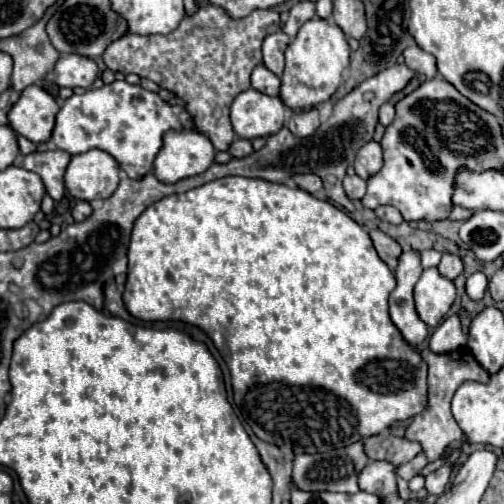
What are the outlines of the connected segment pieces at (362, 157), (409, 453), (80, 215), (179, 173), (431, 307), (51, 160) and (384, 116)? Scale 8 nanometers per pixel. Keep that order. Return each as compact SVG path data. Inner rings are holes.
M370 140L370 142L366 142L358 150L358 154L354 158L354 170L356 170L356 174L360 178L366 180L372 174L376 174L380 168L382 168L382 150L380 150L380 144Z
M376 434L364 440L364 448L370 460L388 460L392 462L396 468L400 464L410 462L420 450L422 446L418 442L406 440L406 438L398 438L392 434Z
M84 200L76 202L76 206L72 208L72 216L74 216L76 222L82 222L84 218L88 218L88 214L92 214L92 206L88 202L84 202Z
M182 128L182 130L168 130L162 140L162 148L156 154L152 172L160 182L174 184L182 178L202 174L214 162L216 150L204 134Z
M426 268L414 286L414 300L420 318L428 326L438 326L456 298L454 282L444 278L438 268Z
M46 150L24 156L24 168L36 172L42 178L46 192L54 200L62 200L62 196L66 194L64 172L68 162L70 162L70 154L64 150Z
M384 102L378 110L378 120L382 126L388 126L392 122L392 118L394 118L394 106L390 102Z

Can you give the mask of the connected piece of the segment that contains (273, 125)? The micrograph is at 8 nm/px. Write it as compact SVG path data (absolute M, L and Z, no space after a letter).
M254 88L236 96L230 112L232 128L240 138L276 134L286 120L286 106L280 98L266 96Z

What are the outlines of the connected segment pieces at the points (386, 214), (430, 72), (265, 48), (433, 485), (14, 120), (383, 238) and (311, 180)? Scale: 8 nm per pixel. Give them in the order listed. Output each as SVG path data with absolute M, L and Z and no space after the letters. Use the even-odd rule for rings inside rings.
M378 206L374 212L376 212L376 216L378 216L380 220L386 220L386 222L390 222L390 224L402 224L402 222L404 222L402 214L400 214L394 206Z
M408 46L408 50L404 50L404 58L406 58L406 66L412 68L418 74L424 74L426 78L434 78L436 76L436 58L424 50L420 50L418 46Z
M282 30L276 34L270 34L264 44L262 44L262 54L264 54L264 66L272 70L276 76L282 76L284 70L284 52L286 46L290 44L290 36L284 34Z
M440 466L436 472L428 474L426 476L426 490L430 494L440 496L446 490L448 482L450 482L450 472L452 472L452 466Z
M28 86L12 106L8 120L14 132L26 136L34 144L40 144L50 140L58 110L56 100L46 90L40 86Z
M370 230L370 238L374 242L374 248L376 248L378 256L390 266L390 270L394 270L398 266L400 254L402 254L400 244L394 238L390 238L388 234L380 232L380 230Z
M298 174L298 176L294 178L294 182L296 182L302 190L306 190L306 192L310 192L310 194L316 194L318 190L322 190L322 178L316 176L316 174Z

